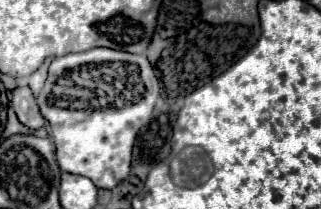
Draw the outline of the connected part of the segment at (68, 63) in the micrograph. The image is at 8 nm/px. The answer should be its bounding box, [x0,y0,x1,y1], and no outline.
[38,48,160,188]

